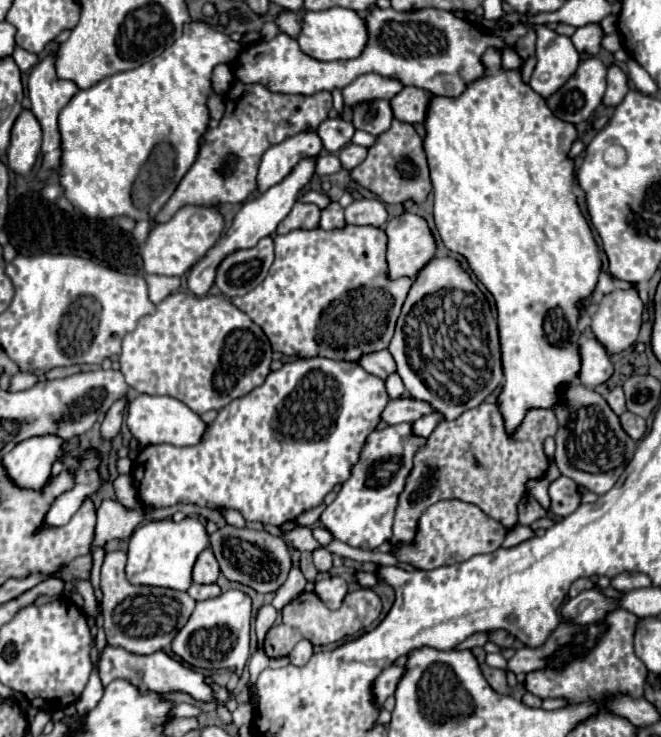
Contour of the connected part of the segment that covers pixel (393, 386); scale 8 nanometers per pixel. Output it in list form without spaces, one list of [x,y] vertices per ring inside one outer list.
[[[393,372],[393,374],[387,376],[387,380],[385,380],[385,388],[387,388],[389,398],[399,398],[399,396],[405,392],[405,386],[401,384],[401,378],[397,376],[397,372]]]

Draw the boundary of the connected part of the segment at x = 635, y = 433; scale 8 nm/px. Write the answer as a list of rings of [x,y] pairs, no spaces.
[[[625,412],[619,416],[621,418],[621,426],[623,430],[633,438],[633,440],[641,440],[643,434],[645,434],[645,420],[637,414],[631,414],[631,412]]]

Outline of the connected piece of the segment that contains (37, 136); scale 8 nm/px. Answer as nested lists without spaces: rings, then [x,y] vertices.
[[[23,110],[13,124],[11,144],[7,150],[9,168],[27,176],[41,150],[41,126],[31,110]]]

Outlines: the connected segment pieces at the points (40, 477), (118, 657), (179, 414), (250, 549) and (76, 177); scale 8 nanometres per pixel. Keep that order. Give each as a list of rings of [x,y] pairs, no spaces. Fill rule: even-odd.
[[[39,436],[17,444],[1,458],[7,478],[19,490],[39,490],[49,480],[51,466],[61,452],[63,440],[57,436]]]
[[[105,648],[99,664],[99,678],[103,686],[109,686],[113,680],[127,680],[133,684],[139,692],[155,692],[155,694],[169,694],[169,692],[185,692],[197,702],[217,702],[213,696],[211,684],[205,682],[203,672],[195,672],[187,666],[183,666],[179,660],[167,656],[165,652],[155,652],[149,656],[133,656],[125,652],[123,648]]]
[[[139,394],[135,400],[129,402],[127,426],[143,446],[149,444],[197,446],[207,430],[207,424],[201,420],[201,416],[195,414],[189,406],[181,404],[181,400],[171,396],[149,396],[149,394]]]
[[[223,526],[211,534],[211,550],[221,566],[221,574],[227,580],[245,584],[261,594],[277,590],[291,568],[291,554],[283,542],[283,538],[267,534],[263,530],[249,530],[249,528],[235,528]]]
[[[191,20],[185,24],[183,36],[151,62],[107,76],[89,90],[79,90],[59,114],[63,146],[59,182],[65,186],[65,198],[89,218],[115,218],[125,214],[135,220],[153,220],[199,154],[201,138],[209,128],[207,100],[213,94],[213,68],[235,62],[239,52],[241,46],[227,34],[203,20]]]

